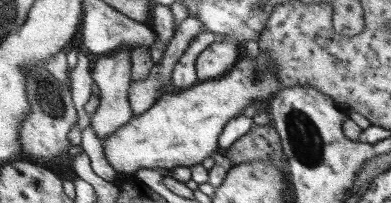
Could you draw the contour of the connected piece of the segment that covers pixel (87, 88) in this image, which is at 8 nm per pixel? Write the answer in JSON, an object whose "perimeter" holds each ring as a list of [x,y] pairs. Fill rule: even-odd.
{"perimeter":[[[82,52],[79,54],[76,67],[69,72],[71,79],[69,87],[78,113],[77,124],[82,133],[86,127],[91,125],[91,115],[86,113],[84,105],[90,99],[92,85],[94,85],[95,81],[92,77],[92,61],[90,61],[90,57],[86,57]]]}

